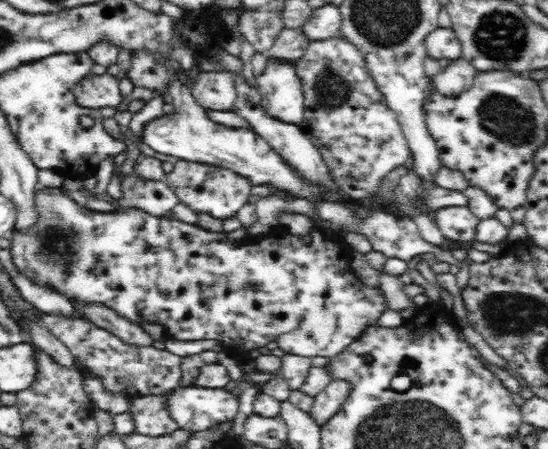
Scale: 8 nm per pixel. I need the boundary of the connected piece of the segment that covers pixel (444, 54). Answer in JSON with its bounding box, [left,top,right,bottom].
[426,27,462,63]

